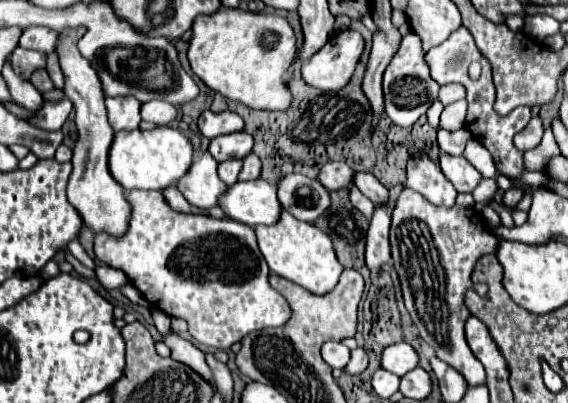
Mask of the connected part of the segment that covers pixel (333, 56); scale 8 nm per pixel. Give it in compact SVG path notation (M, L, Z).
M347 29L333 33L329 43L301 67L301 75L311 87L339 91L351 81L363 49L365 41L357 31Z

